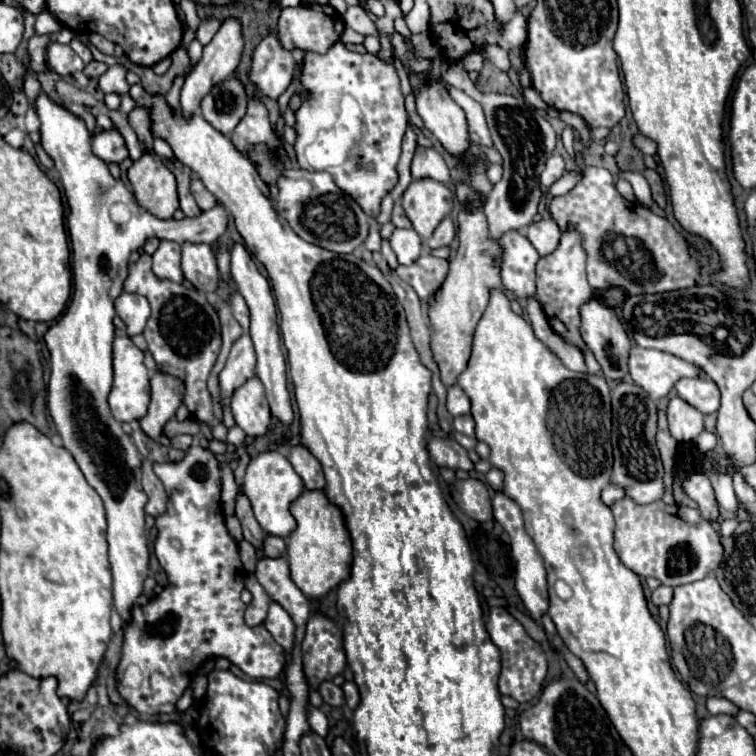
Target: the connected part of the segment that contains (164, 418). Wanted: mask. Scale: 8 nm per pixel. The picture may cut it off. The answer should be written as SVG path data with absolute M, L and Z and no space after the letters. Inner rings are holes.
M160 370L152 374L150 386L152 386L152 402L148 414L140 420L140 426L150 438L158 440L164 424L176 414L178 406L182 404L186 388L180 378L164 374Z

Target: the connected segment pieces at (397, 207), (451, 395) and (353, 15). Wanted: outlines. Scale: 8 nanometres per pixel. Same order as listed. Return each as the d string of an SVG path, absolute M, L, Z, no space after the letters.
M394 202L394 210L392 210L392 224L396 228L412 228L412 222L406 218L402 202Z
M458 384L448 388L446 408L448 408L448 412L452 416L460 416L460 414L468 414L470 412L470 400L468 400L468 396L464 394L464 390Z
M348 6L346 8L346 14L342 16L344 18L344 24L364 36L372 34L372 36L378 36L378 30L374 26L374 22L370 20L370 16L364 12L362 6Z

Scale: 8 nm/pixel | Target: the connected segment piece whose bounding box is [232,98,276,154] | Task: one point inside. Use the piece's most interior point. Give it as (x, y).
(254, 128)

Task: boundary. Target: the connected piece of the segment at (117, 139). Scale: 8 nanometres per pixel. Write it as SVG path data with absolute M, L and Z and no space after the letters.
M112 128L112 130L102 130L92 136L92 152L100 156L104 162L122 162L128 158L128 148L122 138L122 134Z

